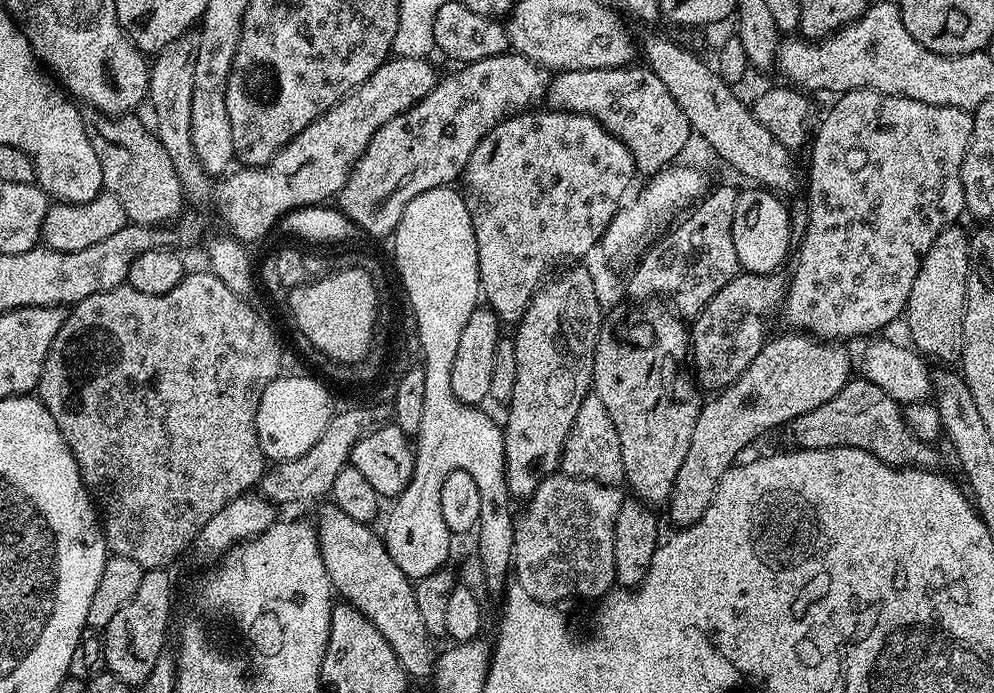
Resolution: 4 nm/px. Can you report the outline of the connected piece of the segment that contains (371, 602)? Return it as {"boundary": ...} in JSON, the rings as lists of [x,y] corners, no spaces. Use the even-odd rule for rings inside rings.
{"boundary":[[[327,507],[320,512],[318,535],[322,562],[335,595],[341,601],[353,604],[363,616],[374,622],[378,634],[390,642],[390,650],[394,650],[409,677],[431,677],[436,669],[437,641],[426,630],[422,614],[418,614],[418,598],[413,581],[398,570],[375,527],[354,522],[350,514],[344,514],[338,507]]]}

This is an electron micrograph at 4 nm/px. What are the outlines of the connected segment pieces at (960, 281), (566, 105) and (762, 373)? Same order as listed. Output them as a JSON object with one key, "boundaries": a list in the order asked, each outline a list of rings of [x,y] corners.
{"boundaries":[[[[960,226],[944,228],[942,234],[934,238],[934,246],[926,250],[920,263],[918,278],[914,278],[914,286],[910,286],[906,309],[908,332],[912,335],[911,343],[915,351],[929,361],[956,362],[964,352],[964,315],[970,270],[969,239],[969,233],[964,233]]],[[[647,66],[636,67],[557,71],[549,83],[546,104],[553,112],[582,112],[597,120],[607,132],[614,134],[614,138],[621,140],[630,150],[637,173],[641,177],[644,175],[644,178],[651,178],[675,161],[672,159],[687,146],[688,139],[693,139],[694,133],[686,114],[678,110],[678,102],[670,98],[670,90],[662,86],[662,78],[658,78],[658,74],[654,74]]],[[[795,330],[787,334],[768,338],[745,372],[701,407],[694,434],[690,434],[690,450],[682,458],[682,470],[674,478],[666,505],[677,529],[687,530],[708,512],[722,474],[737,463],[736,455],[743,448],[750,447],[763,432],[791,425],[794,418],[815,410],[822,402],[830,402],[848,384],[853,375],[852,360],[843,343],[819,340]]]]}

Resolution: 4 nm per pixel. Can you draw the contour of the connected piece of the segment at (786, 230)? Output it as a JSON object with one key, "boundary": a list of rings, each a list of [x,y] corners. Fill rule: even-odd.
{"boundary":[[[748,186],[736,197],[732,228],[733,246],[745,273],[765,276],[775,273],[784,259],[789,259],[791,242],[791,218],[789,205],[782,202],[777,193],[763,186]]]}

